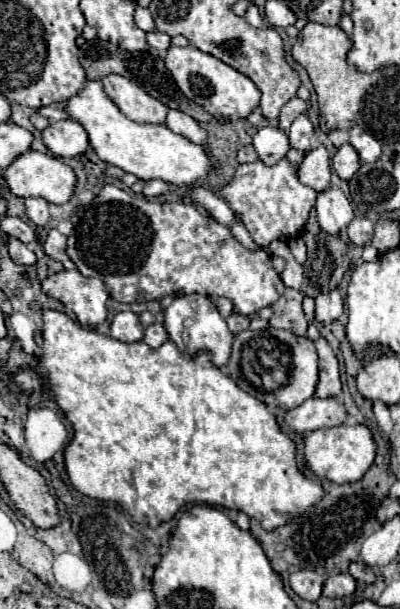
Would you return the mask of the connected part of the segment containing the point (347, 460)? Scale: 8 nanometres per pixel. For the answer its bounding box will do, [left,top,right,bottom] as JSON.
[304,425,376,485]

